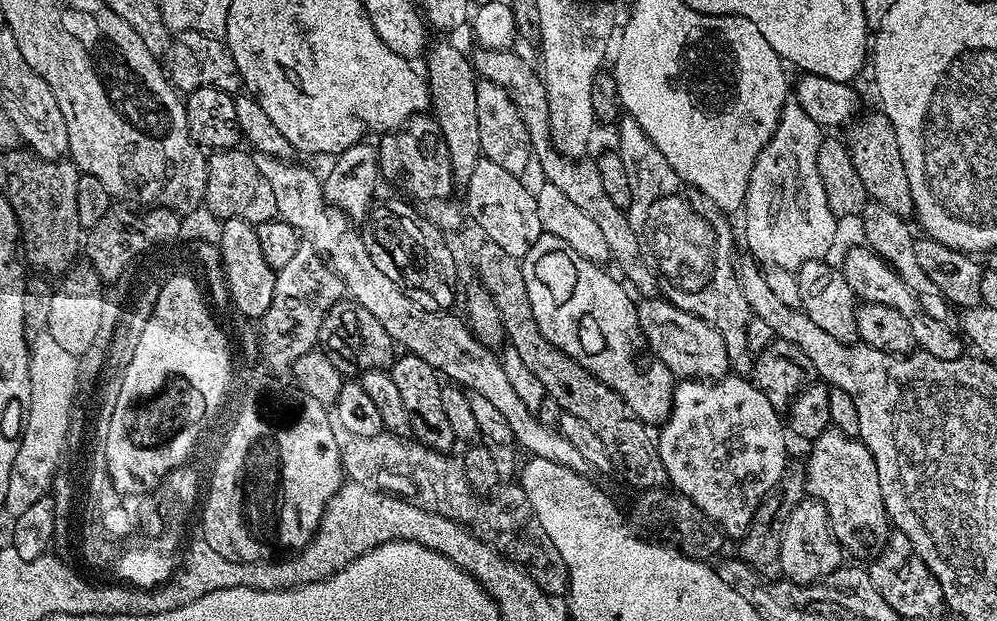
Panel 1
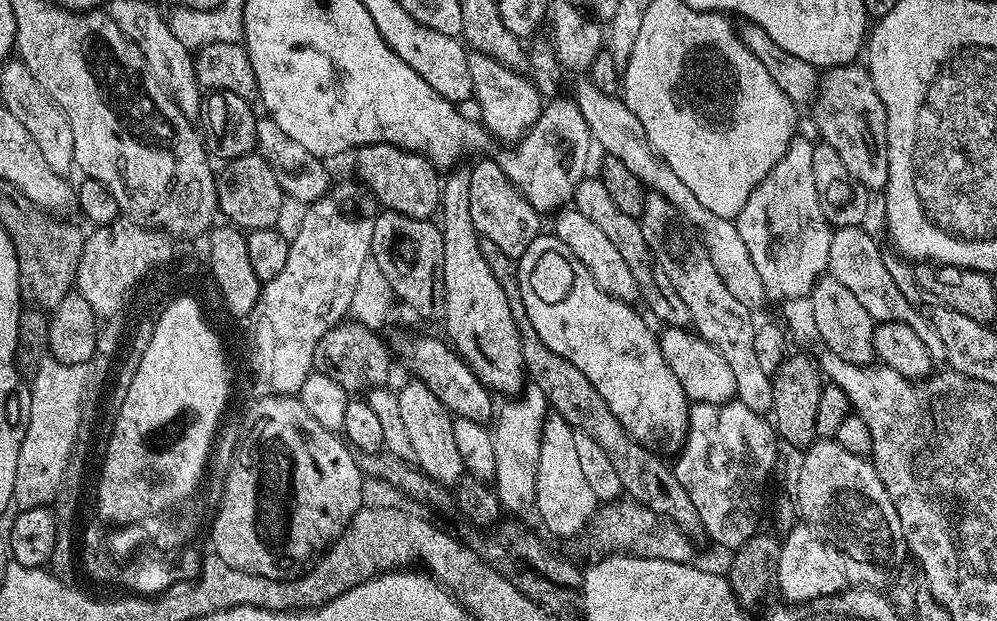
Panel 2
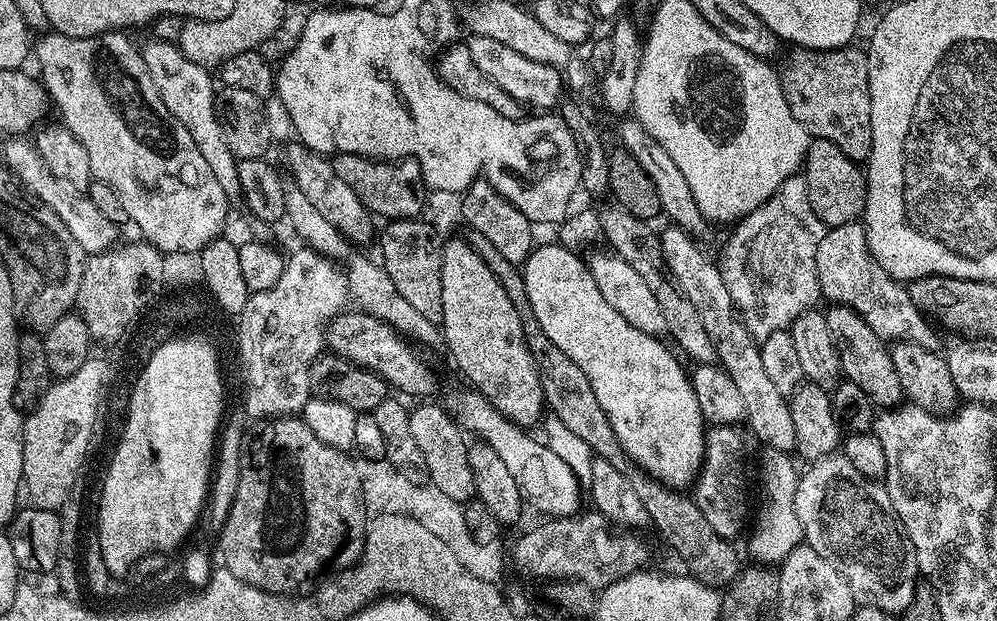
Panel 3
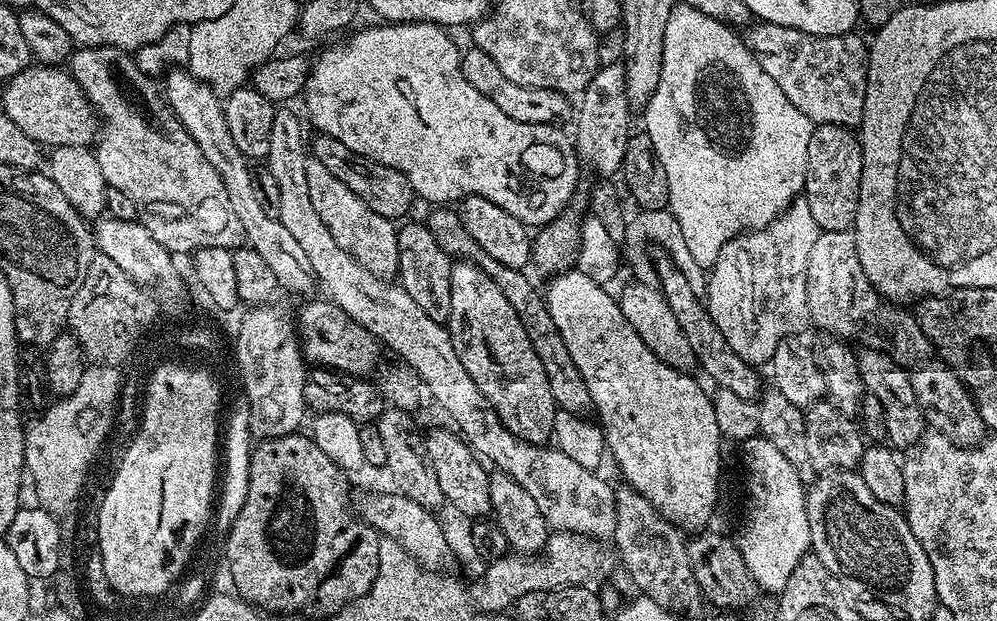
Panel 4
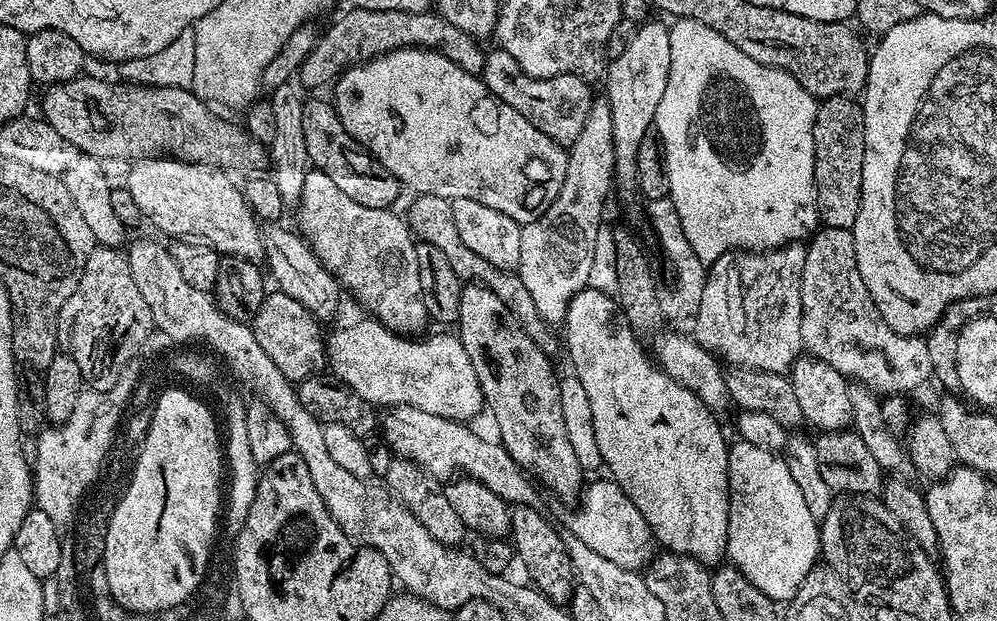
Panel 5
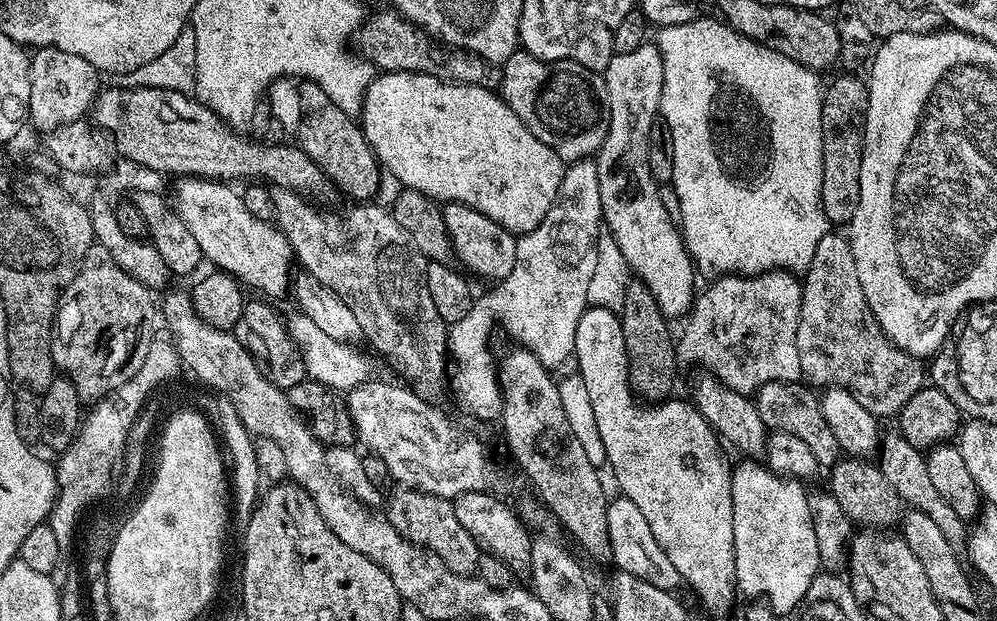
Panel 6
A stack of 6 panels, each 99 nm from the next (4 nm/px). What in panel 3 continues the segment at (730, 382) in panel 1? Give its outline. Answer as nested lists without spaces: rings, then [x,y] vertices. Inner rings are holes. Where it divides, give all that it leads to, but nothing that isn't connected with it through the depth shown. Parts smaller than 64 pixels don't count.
[[[722,424],[719,426],[712,426],[707,429],[706,435],[704,437],[704,465],[700,467],[700,475],[696,477],[696,483],[694,485],[694,499],[696,505],[698,506],[698,510],[702,510],[703,516],[706,518],[706,522],[710,522],[710,527],[714,529],[714,534],[718,534],[722,538],[726,538],[727,540],[735,541],[737,539],[736,535],[739,534],[740,531],[745,528],[750,520],[750,512],[748,516],[748,448],[744,445],[744,436],[740,433],[741,429],[739,427],[730,425],[730,424]]]

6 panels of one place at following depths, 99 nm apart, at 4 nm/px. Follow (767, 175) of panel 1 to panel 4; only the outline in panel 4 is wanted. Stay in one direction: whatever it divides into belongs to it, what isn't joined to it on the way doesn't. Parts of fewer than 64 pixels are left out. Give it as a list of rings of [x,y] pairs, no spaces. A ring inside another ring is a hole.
[[[797,198],[778,219],[765,228],[749,230],[741,236],[730,238],[730,242],[718,250],[718,258],[707,273],[706,307],[710,318],[714,318],[714,326],[722,330],[722,338],[730,342],[734,354],[738,354],[747,364],[767,365],[774,350],[778,350],[778,342],[787,340],[789,336],[800,336],[803,328],[809,327],[806,298],[808,263],[810,250],[814,250],[814,242],[818,242],[820,233],[818,222],[814,222],[810,214],[810,206],[806,206],[803,198]]]

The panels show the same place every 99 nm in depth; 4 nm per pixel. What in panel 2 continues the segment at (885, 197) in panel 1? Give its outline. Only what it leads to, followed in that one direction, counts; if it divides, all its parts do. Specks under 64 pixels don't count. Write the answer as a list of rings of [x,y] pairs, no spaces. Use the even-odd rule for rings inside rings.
[[[853,62],[827,69],[821,75],[820,89],[816,92],[810,111],[816,119],[816,128],[820,131],[819,139],[825,144],[834,146],[846,170],[850,170],[850,174],[858,183],[866,186],[869,193],[876,194],[886,186],[890,174],[888,147],[886,146],[886,106],[882,106],[882,98],[878,98],[878,90],[874,90],[874,82],[870,78],[867,67],[860,65],[859,68],[858,65],[859,63]]]

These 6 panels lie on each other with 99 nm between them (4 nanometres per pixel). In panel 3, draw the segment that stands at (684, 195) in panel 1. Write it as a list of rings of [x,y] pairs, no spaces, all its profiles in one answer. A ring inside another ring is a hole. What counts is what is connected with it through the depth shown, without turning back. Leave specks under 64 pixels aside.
[[[668,226],[665,232],[659,233],[659,238],[667,271],[674,277],[674,283],[690,298],[690,302],[694,302],[698,318],[702,318],[702,326],[712,340],[716,360],[726,370],[726,374],[730,374],[734,386],[738,386],[742,394],[746,424],[756,431],[756,436],[764,443],[765,449],[773,448],[791,453],[796,447],[796,439],[789,397],[784,396],[782,390],[776,389],[766,375],[766,369],[762,366],[760,344],[750,334],[740,313],[736,311],[736,303],[730,298],[730,290],[726,290],[726,282],[717,261],[711,260],[683,228]]]

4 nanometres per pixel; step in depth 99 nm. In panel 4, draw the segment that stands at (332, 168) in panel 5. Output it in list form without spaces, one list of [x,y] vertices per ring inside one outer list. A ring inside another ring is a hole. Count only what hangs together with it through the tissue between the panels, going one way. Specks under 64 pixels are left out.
[[[323,134],[315,138],[317,140],[313,144],[311,141],[310,144],[310,152],[314,159],[322,162],[322,166],[326,166],[326,170],[330,170],[330,174],[334,174],[338,182],[350,186],[350,190],[354,190],[354,194],[358,194],[358,198],[362,198],[362,202],[366,202],[366,206],[374,210],[374,214],[382,214],[382,218],[396,222],[404,218],[399,216],[404,216],[411,210],[414,193],[406,174],[376,160],[367,160],[364,156],[354,154],[349,148],[342,146],[338,138],[330,138]]]

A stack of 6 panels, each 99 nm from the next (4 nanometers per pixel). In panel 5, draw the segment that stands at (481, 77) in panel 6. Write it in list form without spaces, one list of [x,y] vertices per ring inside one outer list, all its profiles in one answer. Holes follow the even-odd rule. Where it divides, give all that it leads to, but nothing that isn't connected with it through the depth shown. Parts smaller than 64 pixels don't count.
[[[349,7],[347,11],[345,16],[338,17],[325,32],[319,33],[313,49],[301,62],[298,80],[305,89],[320,88],[327,82],[328,76],[339,77],[343,69],[352,68],[355,64],[365,64],[367,60],[384,56],[395,48],[425,48],[450,58],[454,66],[462,66],[462,70],[470,74],[480,76],[483,73],[486,55],[486,48],[480,45],[483,43],[477,37],[466,34],[466,30],[450,26],[450,22],[446,22],[446,18],[435,11],[402,12],[353,7]]]

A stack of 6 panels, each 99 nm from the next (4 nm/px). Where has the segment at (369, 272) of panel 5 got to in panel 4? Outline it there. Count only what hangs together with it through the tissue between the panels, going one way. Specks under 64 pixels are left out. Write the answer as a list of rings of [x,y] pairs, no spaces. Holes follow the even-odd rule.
[[[309,158],[306,162],[306,182],[310,189],[310,202],[314,202],[314,210],[318,210],[318,215],[322,217],[322,222],[326,222],[326,230],[370,274],[392,278],[400,271],[400,255],[398,254],[398,238],[396,237],[398,228],[393,221],[382,218],[382,214],[374,214],[350,186],[345,186],[322,166],[314,158]]]

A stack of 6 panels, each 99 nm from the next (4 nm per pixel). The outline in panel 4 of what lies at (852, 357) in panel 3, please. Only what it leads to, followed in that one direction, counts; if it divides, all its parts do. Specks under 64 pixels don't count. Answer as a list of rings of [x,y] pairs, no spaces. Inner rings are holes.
[[[864,348],[856,357],[864,391],[872,392],[885,411],[885,430],[887,443],[897,450],[911,450],[919,444],[926,434],[926,421],[918,398],[914,398],[914,386],[909,369],[900,364],[887,352],[878,348]]]

